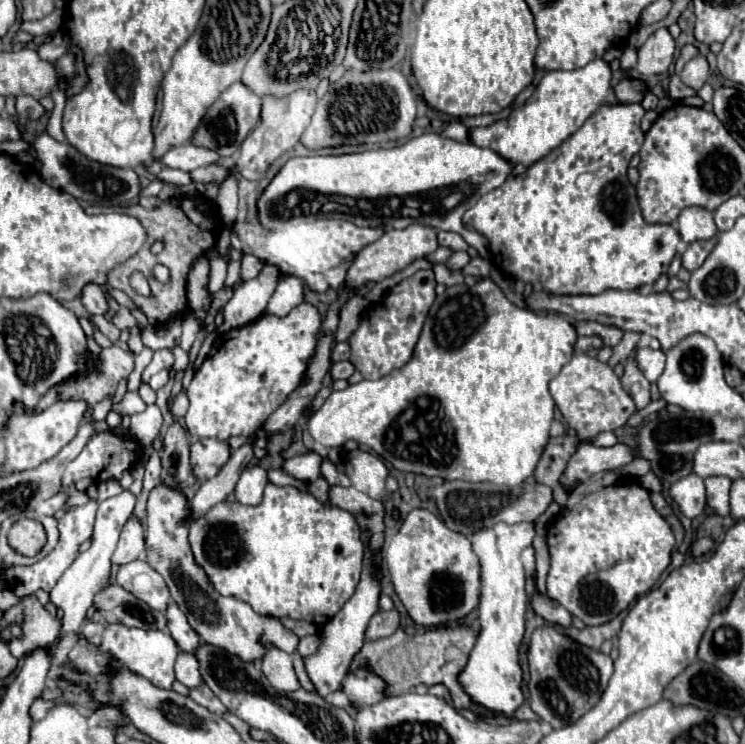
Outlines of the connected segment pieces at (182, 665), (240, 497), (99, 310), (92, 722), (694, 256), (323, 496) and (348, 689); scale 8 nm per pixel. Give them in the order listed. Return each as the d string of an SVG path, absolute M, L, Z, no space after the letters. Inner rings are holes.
M178 654L176 658L176 680L188 688L198 688L202 684L202 674L198 670L198 660L194 654Z
M260 466L246 468L240 474L240 480L238 480L236 490L234 490L236 500L246 504L246 506L258 506L258 502L262 502L266 482L268 482L268 478L266 478L264 468L260 468Z
M88 284L82 290L82 304L90 314L106 314L108 312L108 302L106 302L106 292L98 284Z
M100 704L88 718L86 718L88 726L94 728L94 726L108 726L108 728L120 728L120 726L126 726L128 724L128 718L126 718L126 712L122 710L122 706L106 706L106 704Z
M716 236L710 238L710 240L696 240L692 244L688 244L686 252L682 254L682 266L688 270L688 272L694 272L696 268L702 266L702 262L706 260L706 256L712 252L712 248L716 246Z
M318 478L316 481L309 484L308 486L309 492L324 504L329 504L328 501L329 488L330 486L328 482L324 480L324 478Z
M360 668L356 672L350 672L342 682L342 692L350 698L350 702L358 708L370 706L386 698L384 694L384 682L374 676L372 672Z

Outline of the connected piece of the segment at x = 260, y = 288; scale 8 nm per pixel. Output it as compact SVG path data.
M266 264L254 280L238 284L234 288L234 296L224 306L224 322L216 328L216 332L221 334L256 320L266 310L278 286L278 272L280 270L276 266Z

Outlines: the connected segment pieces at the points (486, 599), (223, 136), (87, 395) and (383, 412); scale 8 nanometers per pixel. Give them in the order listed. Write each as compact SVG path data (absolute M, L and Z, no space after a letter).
M496 524L472 536L472 548L480 558L482 570L482 592L478 606L480 634L470 652L468 664L464 666L462 674L458 674L458 682L466 694L470 694L470 700L476 706L506 716L514 714L524 702L522 666L518 654L526 632L528 598L524 592L526 576L520 564L520 552L532 546L534 536L534 524Z
M242 82L232 84L230 88L226 88L220 94L220 98L204 114L202 124L198 126L198 130L192 136L192 144L216 150L220 156L232 156L240 148L240 144L248 136L248 132L254 130L254 126L260 122L260 108L262 108L260 96L256 96Z
M114 346L114 348L104 348L100 358L102 358L102 368L96 370L90 378L58 384L54 390L56 390L56 398L60 398L60 400L82 398L88 404L84 420L92 422L92 426L98 432L105 432L112 431L112 429L105 421L94 422L92 420L94 406L98 402L102 402L104 398L114 396L118 382L130 376L130 372L134 370L134 354Z
M484 278L474 286L466 286L466 284L456 284L444 290L442 296L436 296L430 312L436 314L428 314L420 340L414 348L412 360L400 368L390 372L388 376L380 378L380 380L362 380L358 384L350 384L346 390L336 390L332 392L324 406L320 410L316 410L310 416L310 436L320 442L322 446L330 448L342 448L348 440L356 440L360 444L366 444L368 448L372 448L376 454L380 454L384 460L388 460L394 468L402 470L402 472L414 472L414 474L424 474L424 476L440 476L444 480L466 480L466 482L490 482L490 484L502 484L502 486L518 486L522 484L528 476L532 476L542 450L550 438L550 424L554 418L554 402L552 396L548 392L548 382L560 374L562 366L566 362L570 362L572 354L574 354L574 342L576 342L576 330L570 324L570 320L562 318L560 314L548 314L548 316L536 316L530 310L518 308L514 306L504 292L500 290L500 286L490 280Z

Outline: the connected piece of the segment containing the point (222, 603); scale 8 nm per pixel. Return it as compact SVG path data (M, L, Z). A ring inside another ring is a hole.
M160 484L152 490L148 500L148 564L162 574L166 580L172 600L186 614L190 626L200 634L206 644L214 644L230 654L236 654L244 662L262 660L262 642L274 642L280 650L294 654L298 646L298 636L284 628L278 618L256 614L246 602L238 598L226 598L214 590L206 580L204 570L194 562L190 544L188 544L188 526L182 522L188 516L188 506L180 490L166 488Z

